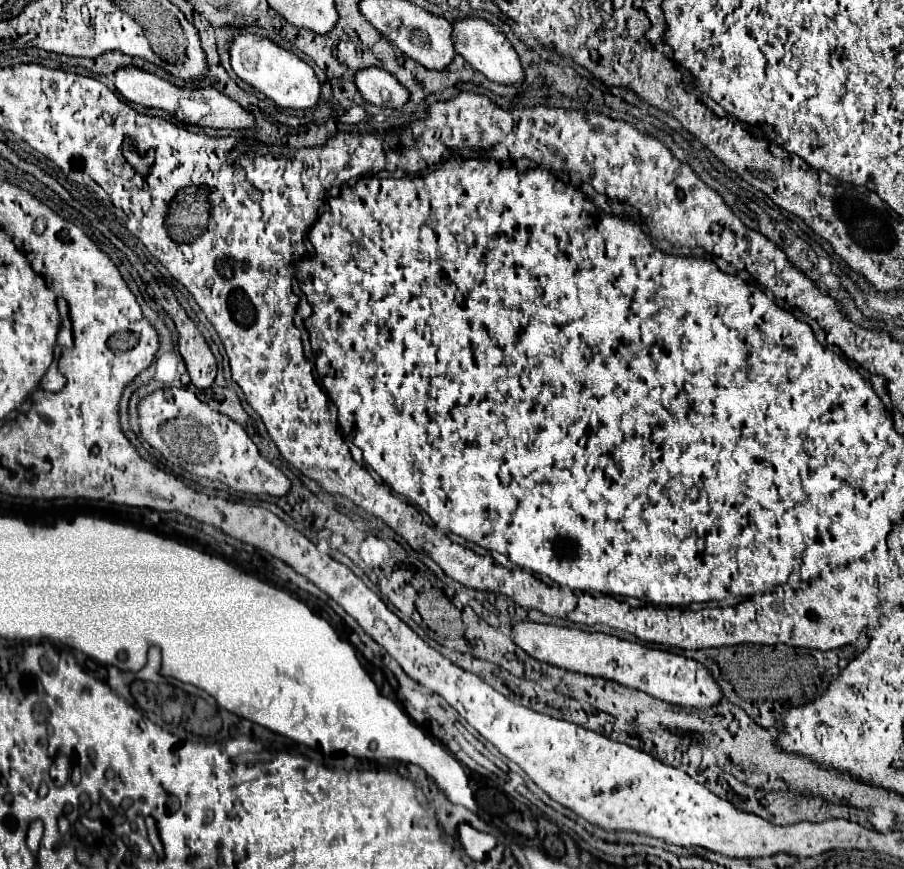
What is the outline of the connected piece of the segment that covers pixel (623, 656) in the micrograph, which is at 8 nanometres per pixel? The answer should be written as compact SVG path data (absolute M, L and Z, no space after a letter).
M518 621L512 625L512 641L530 657L542 663L590 677L610 679L620 685L644 691L666 703L684 707L710 707L720 703L722 699L718 683L700 663L662 649L652 649L640 643L618 639L614 635L588 633L580 629L534 623L534 621Z

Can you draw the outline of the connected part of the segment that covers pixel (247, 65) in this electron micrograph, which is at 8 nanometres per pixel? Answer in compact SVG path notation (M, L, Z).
M238 35L230 43L230 61L234 73L246 81L248 85L262 91L266 97L270 97L278 107L292 107L292 109L308 109L320 103L322 99L322 87L314 73L314 69L302 61L292 51L286 51L278 45L274 45L270 39L260 35Z

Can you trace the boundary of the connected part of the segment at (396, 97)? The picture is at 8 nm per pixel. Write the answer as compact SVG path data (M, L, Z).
M368 67L358 71L356 85L364 101L374 105L402 109L410 99L410 91L404 85L400 85L392 73L378 67Z

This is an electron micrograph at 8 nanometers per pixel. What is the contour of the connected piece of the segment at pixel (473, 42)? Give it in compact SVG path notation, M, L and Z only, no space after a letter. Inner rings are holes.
M462 19L454 23L454 45L456 53L462 55L476 71L480 71L488 81L502 85L522 85L526 79L524 67L518 59L518 53L506 41L506 37L484 19Z

